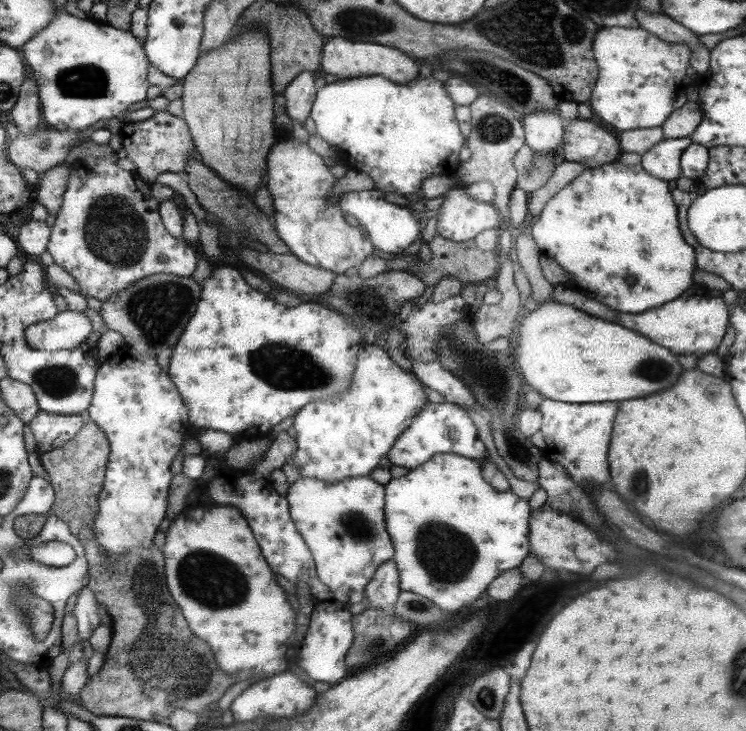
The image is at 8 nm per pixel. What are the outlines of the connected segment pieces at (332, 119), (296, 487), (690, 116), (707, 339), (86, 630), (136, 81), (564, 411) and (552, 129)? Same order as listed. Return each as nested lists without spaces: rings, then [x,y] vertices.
[[[372,75],[338,79],[318,89],[311,115],[317,133],[334,147],[342,162],[350,169],[368,174],[379,192],[396,194],[418,193],[422,180],[428,176],[453,177],[461,164],[464,134],[454,118],[454,100],[446,92],[444,84],[430,75],[420,76],[406,84],[398,84],[384,75]]]
[[[313,476],[298,477],[290,485],[288,494],[289,511],[297,525],[298,532],[306,541],[313,556],[317,576],[331,591],[336,602],[347,607],[365,600],[365,588],[373,579],[378,567],[394,557],[396,548],[388,536],[388,524],[384,520],[384,486],[369,476],[354,476],[336,483],[326,483]]]
[[[686,101],[681,109],[674,111],[661,126],[666,139],[679,139],[692,136],[703,122],[704,111],[696,101]]]
[[[686,292],[682,300],[681,298],[673,300],[670,304],[664,304],[662,308],[654,308],[654,312],[648,312],[648,314],[640,313],[640,316],[618,314],[618,322],[614,323],[632,329],[634,332],[642,332],[645,337],[650,337],[650,340],[664,348],[669,348],[675,355],[694,354],[702,358],[714,352],[722,342],[729,325],[729,310],[721,295],[709,293],[702,296],[696,294],[688,296]]]
[[[88,586],[78,592],[77,603],[73,613],[74,617],[76,617],[79,642],[89,640],[101,620],[98,614],[96,596],[94,596],[94,592]]]
[[[58,10],[47,28],[34,34],[23,47],[26,62],[34,71],[33,77],[38,83],[38,94],[42,104],[44,120],[60,130],[84,130],[110,118],[124,114],[124,111],[136,102],[146,98],[148,82],[148,65],[150,65],[145,48],[140,40],[130,31],[114,28],[104,21],[91,18],[80,19],[75,15]]]
[[[544,399],[539,404],[542,412],[541,431],[546,442],[543,456],[564,468],[574,482],[584,491],[590,492],[593,487],[610,484],[608,468],[608,448],[610,436],[613,436],[612,422],[618,410],[616,402],[570,404],[558,400]]]
[[[538,110],[526,114],[525,120],[526,144],[536,154],[552,156],[563,144],[565,126],[559,110]]]

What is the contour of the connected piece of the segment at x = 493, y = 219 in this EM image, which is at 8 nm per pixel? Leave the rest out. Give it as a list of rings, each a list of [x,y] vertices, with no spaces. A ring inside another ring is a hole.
[[[457,184],[449,192],[444,193],[445,200],[438,209],[440,217],[437,224],[437,234],[456,242],[474,240],[476,236],[488,229],[500,229],[502,217],[491,202],[476,202],[465,192],[467,185]]]

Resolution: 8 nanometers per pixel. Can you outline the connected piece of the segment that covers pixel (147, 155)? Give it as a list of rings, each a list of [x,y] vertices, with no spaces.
[[[167,110],[154,113],[149,119],[123,123],[119,135],[122,138],[122,148],[126,150],[128,160],[134,162],[142,180],[153,184],[158,175],[163,172],[182,172],[188,166],[188,158],[200,160],[194,141],[190,136],[188,125],[182,116],[174,116]]]

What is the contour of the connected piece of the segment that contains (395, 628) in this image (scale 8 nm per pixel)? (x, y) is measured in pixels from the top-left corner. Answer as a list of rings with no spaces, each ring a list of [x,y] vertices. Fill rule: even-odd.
[[[368,608],[362,613],[353,615],[352,628],[354,628],[354,642],[350,651],[346,654],[346,666],[356,670],[369,669],[380,661],[388,660],[396,655],[400,649],[406,646],[408,640],[412,640],[412,628],[408,622],[402,622],[402,618],[386,610]]]

